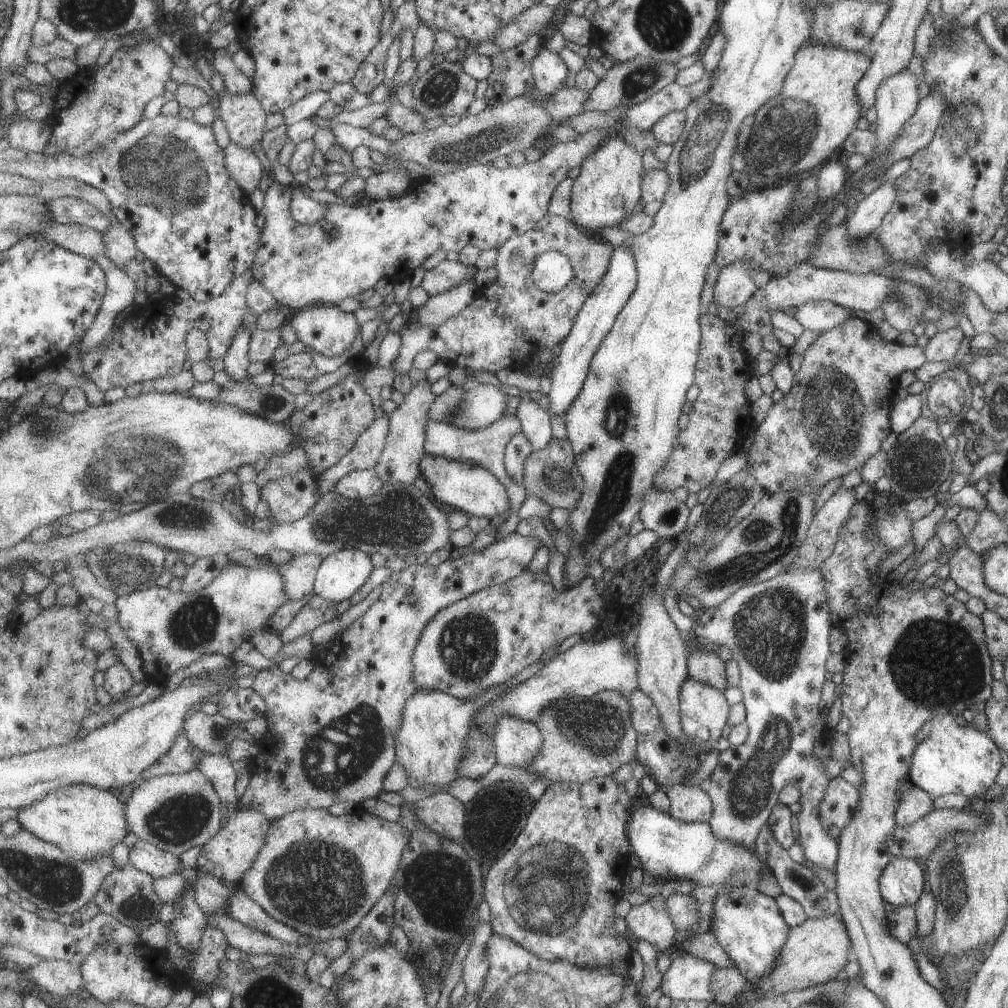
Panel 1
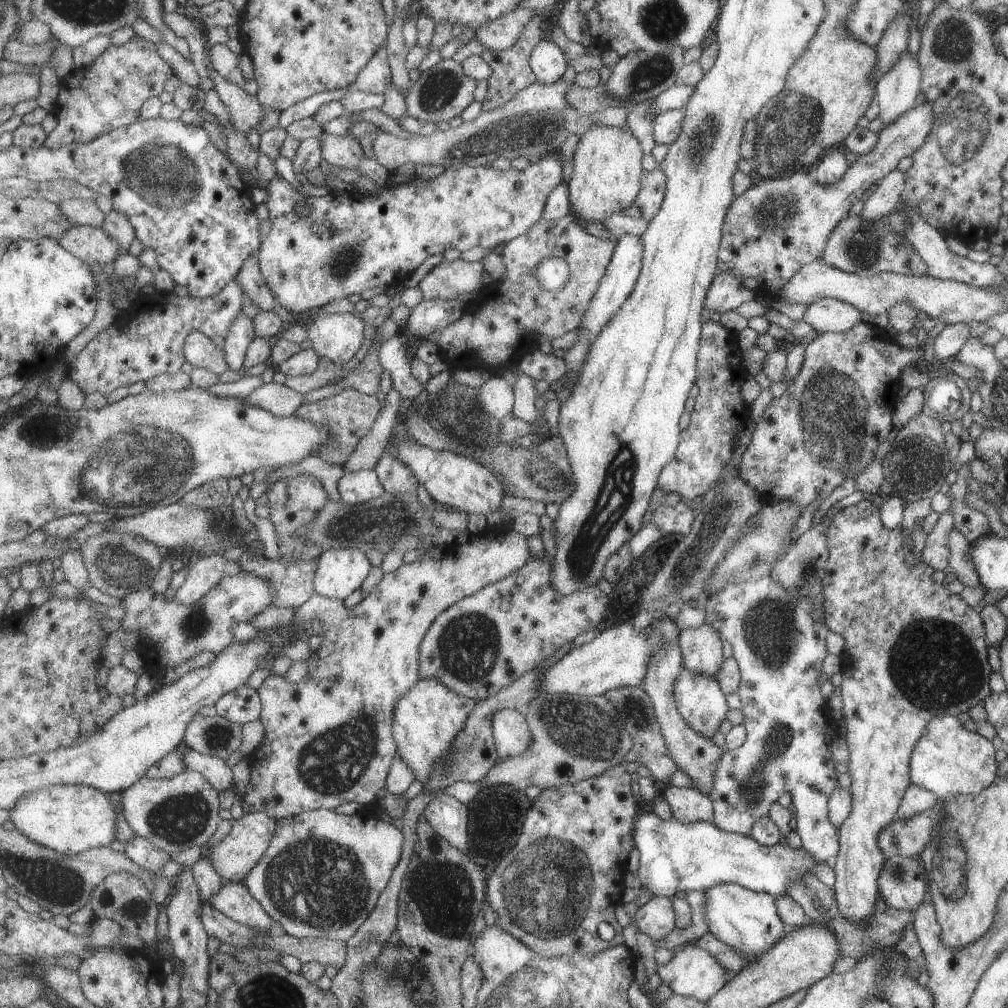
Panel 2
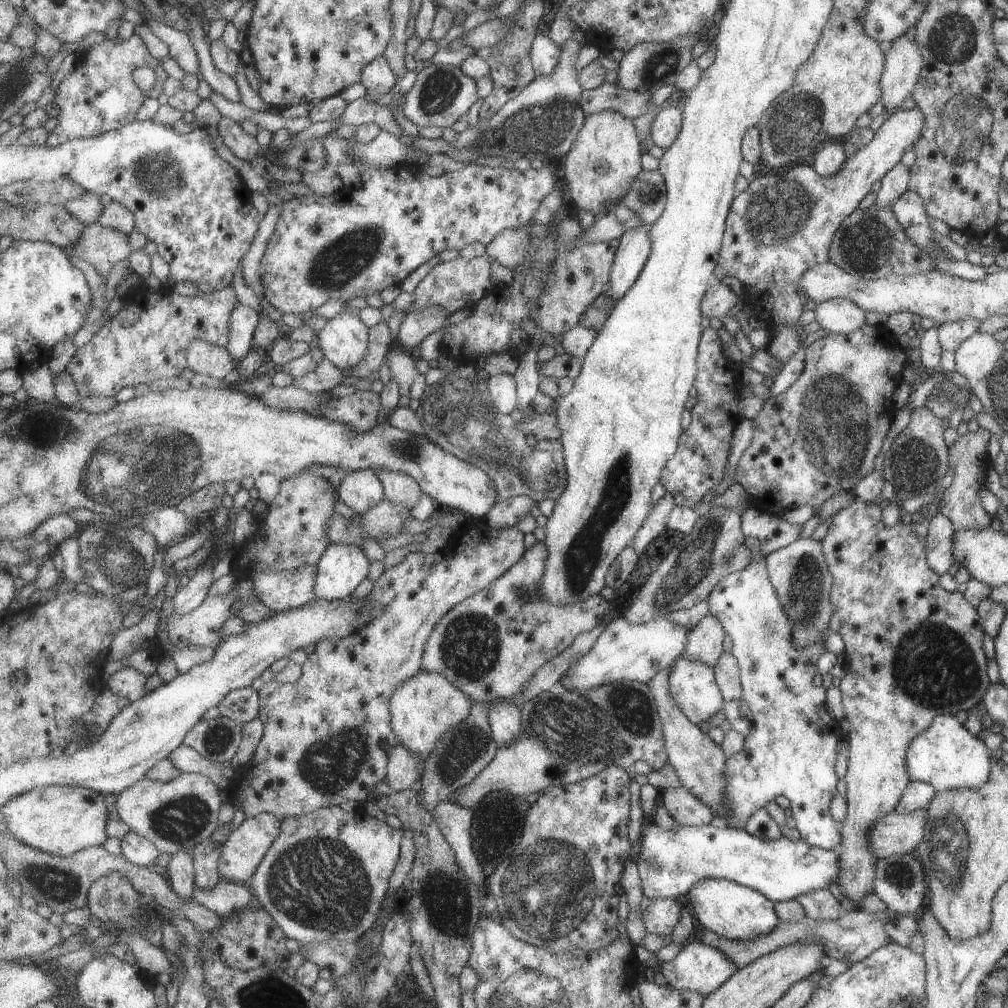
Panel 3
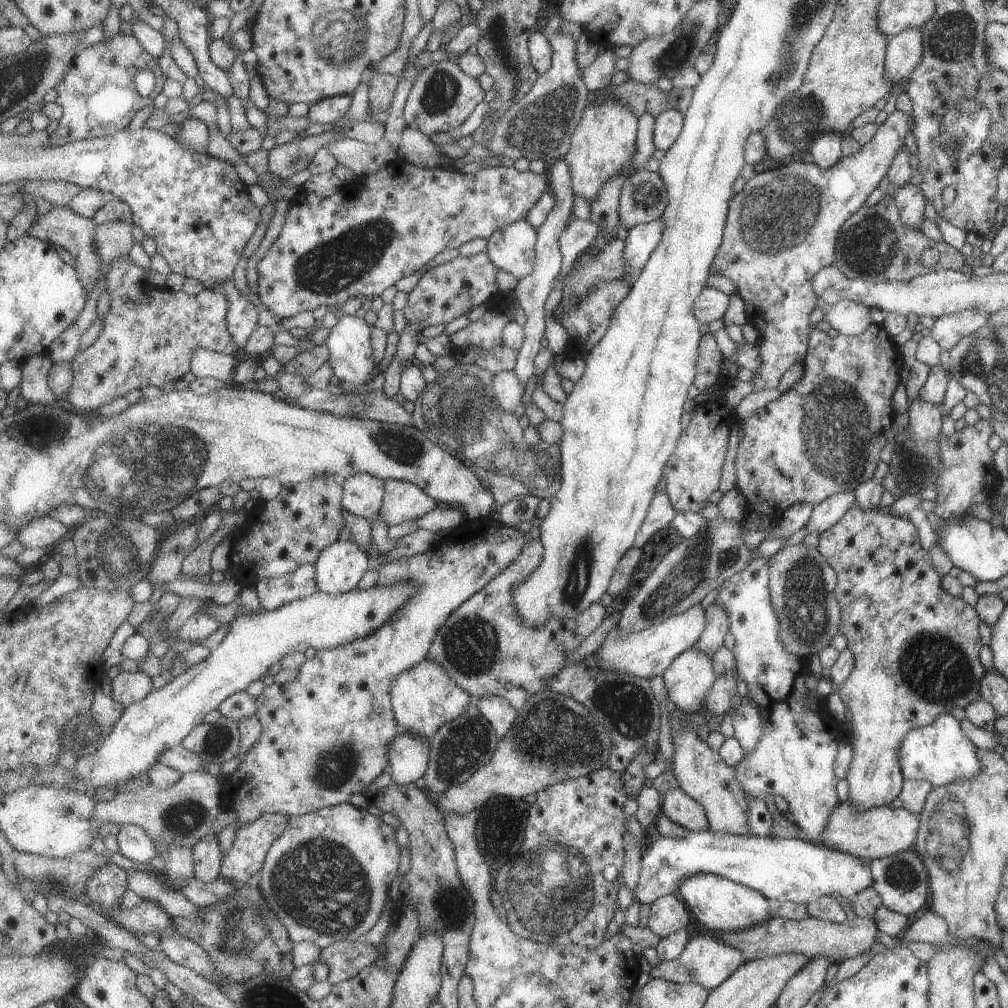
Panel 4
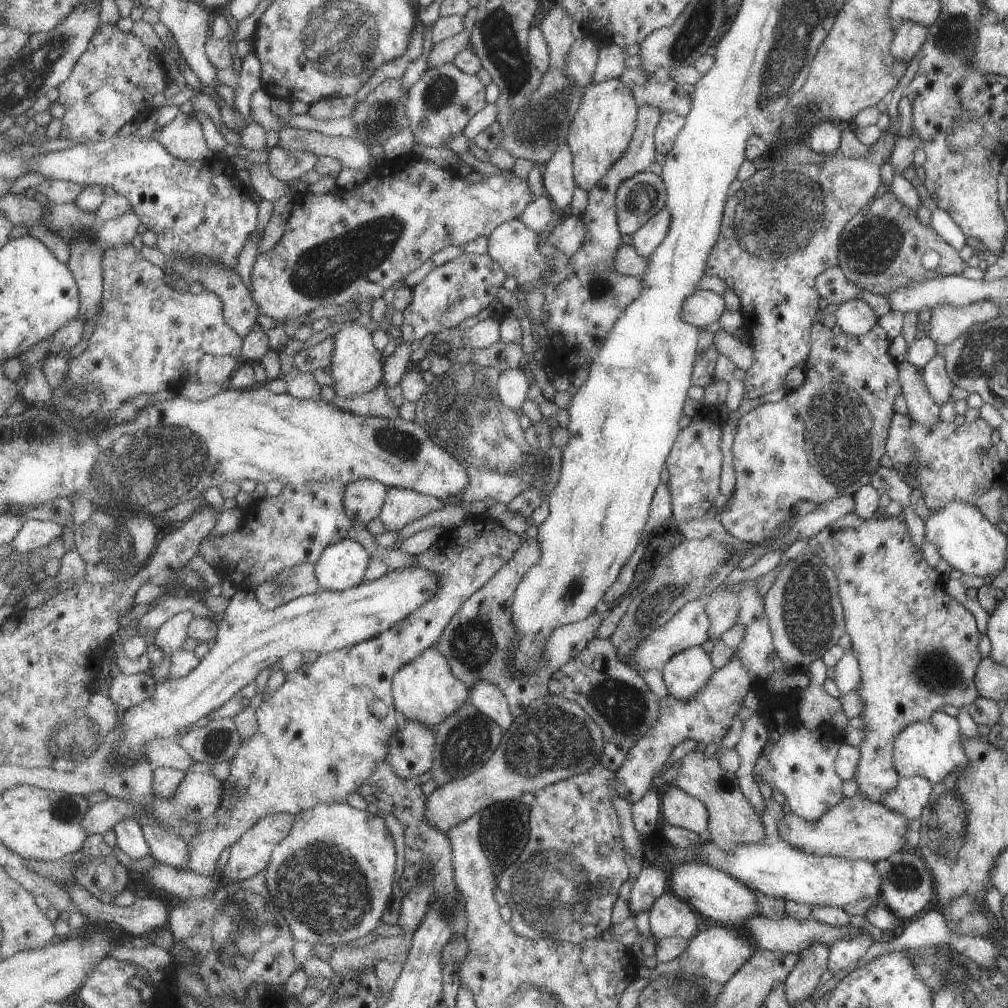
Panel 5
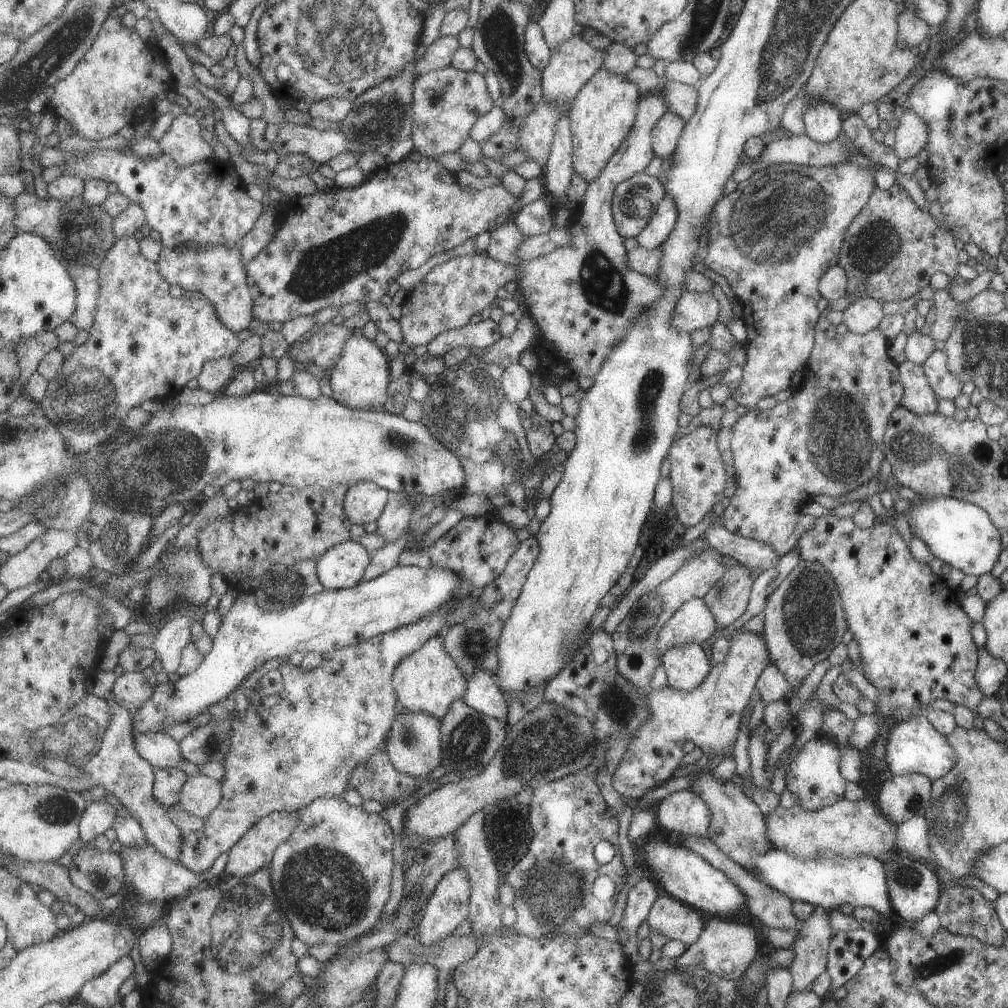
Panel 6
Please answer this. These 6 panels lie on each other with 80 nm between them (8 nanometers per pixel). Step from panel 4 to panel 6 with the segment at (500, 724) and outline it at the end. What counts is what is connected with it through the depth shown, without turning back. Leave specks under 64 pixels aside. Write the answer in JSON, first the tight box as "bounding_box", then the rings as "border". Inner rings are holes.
{"bounding_box":[463,669,509,722],"border":[[[483,669],[472,676],[463,700],[475,710],[507,722],[509,702],[498,685],[497,676],[491,671]]]}

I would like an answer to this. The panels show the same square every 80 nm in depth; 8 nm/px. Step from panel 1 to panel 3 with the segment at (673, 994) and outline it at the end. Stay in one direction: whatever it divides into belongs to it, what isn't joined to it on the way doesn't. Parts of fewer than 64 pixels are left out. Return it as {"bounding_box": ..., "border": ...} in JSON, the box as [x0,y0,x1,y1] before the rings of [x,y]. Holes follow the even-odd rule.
{"bounding_box":[637,937,736,997],"border":[[[696,937],[689,939],[683,944],[679,953],[673,960],[661,962],[654,952],[645,950],[640,944],[637,945],[637,961],[642,962],[644,966],[651,968],[656,965],[665,978],[667,984],[677,990],[692,990],[701,993],[705,997],[711,994],[722,982],[725,982],[731,973],[736,969],[733,961],[728,959],[720,950],[707,946]]]}

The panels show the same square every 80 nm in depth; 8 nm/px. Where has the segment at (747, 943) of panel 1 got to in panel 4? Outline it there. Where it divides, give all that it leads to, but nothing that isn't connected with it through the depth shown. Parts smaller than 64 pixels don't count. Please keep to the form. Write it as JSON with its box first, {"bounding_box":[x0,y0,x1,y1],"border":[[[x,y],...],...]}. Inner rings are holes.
{"bounding_box":[678,873,769,932],"border":[[[695,873],[684,878],[678,886],[679,894],[683,902],[692,910],[693,916],[697,918],[705,928],[727,932],[742,930],[757,923],[766,921],[769,917],[768,899],[752,887],[734,883],[728,878],[713,873]]]}

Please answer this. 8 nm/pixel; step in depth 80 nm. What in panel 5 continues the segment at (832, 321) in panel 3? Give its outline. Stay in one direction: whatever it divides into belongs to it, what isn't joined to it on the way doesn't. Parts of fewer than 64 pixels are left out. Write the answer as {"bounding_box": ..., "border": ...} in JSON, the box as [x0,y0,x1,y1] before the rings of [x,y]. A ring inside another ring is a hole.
{"bounding_box":[828,298,877,335],"border":[[[855,298],[842,301],[828,310],[833,312],[836,324],[842,332],[850,335],[865,334],[877,320],[867,303]]]}

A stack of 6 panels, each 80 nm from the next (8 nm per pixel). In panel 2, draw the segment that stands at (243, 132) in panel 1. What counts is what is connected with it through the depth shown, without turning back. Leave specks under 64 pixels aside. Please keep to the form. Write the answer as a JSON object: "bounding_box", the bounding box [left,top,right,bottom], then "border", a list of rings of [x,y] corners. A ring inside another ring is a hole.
{"bounding_box":[205,53,263,134],"border":[[[207,53],[205,64],[210,73],[209,78],[215,84],[214,88],[219,93],[221,100],[228,106],[236,129],[246,134],[251,128],[257,128],[259,126],[257,122],[261,120],[261,116],[263,118],[263,106],[257,95],[248,94],[238,84],[221,76],[210,58],[211,56]]]}

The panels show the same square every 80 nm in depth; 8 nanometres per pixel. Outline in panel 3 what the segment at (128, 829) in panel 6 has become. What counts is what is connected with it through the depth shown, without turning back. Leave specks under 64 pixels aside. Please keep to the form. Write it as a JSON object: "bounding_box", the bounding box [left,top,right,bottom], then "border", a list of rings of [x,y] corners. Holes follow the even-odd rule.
{"bounding_box":[121,830,161,867],"border":[[[129,830],[121,840],[121,854],[142,867],[154,867],[161,853],[152,840],[133,830]]]}

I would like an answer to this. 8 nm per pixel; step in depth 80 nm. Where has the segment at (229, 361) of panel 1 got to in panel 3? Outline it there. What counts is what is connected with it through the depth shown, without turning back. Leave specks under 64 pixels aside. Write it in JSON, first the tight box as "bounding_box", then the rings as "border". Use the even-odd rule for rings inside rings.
{"bounding_box":[227,302,259,365],"border":[[[241,302],[237,303],[232,312],[230,322],[230,341],[227,350],[231,353],[237,365],[252,349],[252,340],[259,324],[259,311],[249,308]]]}

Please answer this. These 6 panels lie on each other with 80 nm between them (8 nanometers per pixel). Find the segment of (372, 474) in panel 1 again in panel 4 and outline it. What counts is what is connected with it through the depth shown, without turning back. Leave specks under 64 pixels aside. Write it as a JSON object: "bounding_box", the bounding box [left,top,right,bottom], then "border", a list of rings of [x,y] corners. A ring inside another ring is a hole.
{"bounding_box":[342,473,386,521],"border":[[[357,473],[343,484],[345,494],[342,502],[347,513],[368,521],[377,519],[384,505],[386,482],[367,473]]]}

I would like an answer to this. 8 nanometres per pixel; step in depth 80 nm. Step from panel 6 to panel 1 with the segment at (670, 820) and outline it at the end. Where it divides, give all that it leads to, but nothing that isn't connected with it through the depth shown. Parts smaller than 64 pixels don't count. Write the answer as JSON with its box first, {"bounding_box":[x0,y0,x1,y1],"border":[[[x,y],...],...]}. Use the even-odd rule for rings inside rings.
{"bounding_box":[665,783,712,823],"border":[[[677,783],[665,790],[670,802],[668,813],[684,823],[708,822],[712,816],[712,799],[705,786],[694,787]]]}

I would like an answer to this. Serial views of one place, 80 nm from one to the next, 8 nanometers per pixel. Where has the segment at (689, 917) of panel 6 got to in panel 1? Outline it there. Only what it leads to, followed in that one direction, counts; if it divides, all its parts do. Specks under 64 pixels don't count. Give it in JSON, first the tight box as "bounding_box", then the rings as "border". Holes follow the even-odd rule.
{"bounding_box":[624,894,673,954],"border":[[[665,894],[654,895],[638,906],[631,907],[624,916],[626,928],[637,938],[653,943],[659,954],[673,944],[673,920],[668,914]]]}

